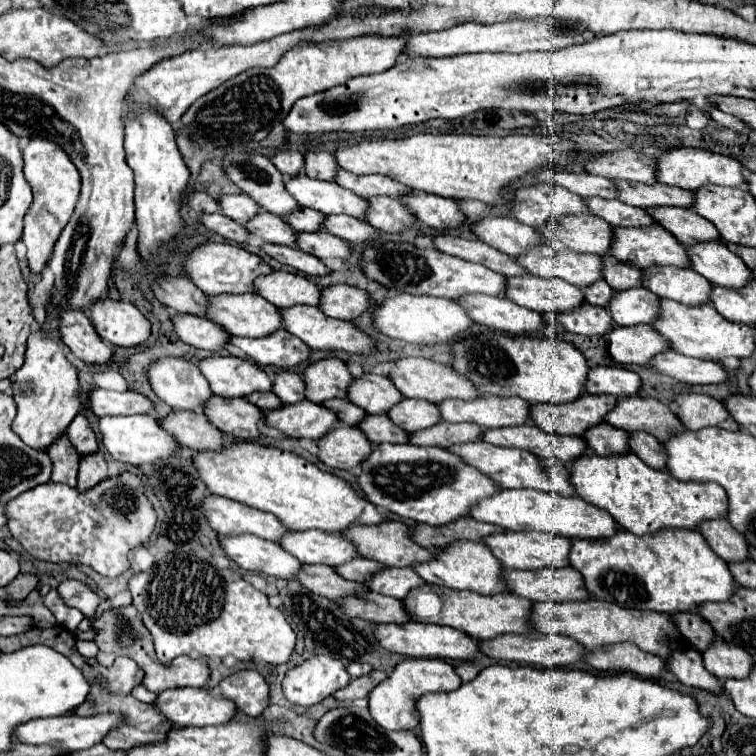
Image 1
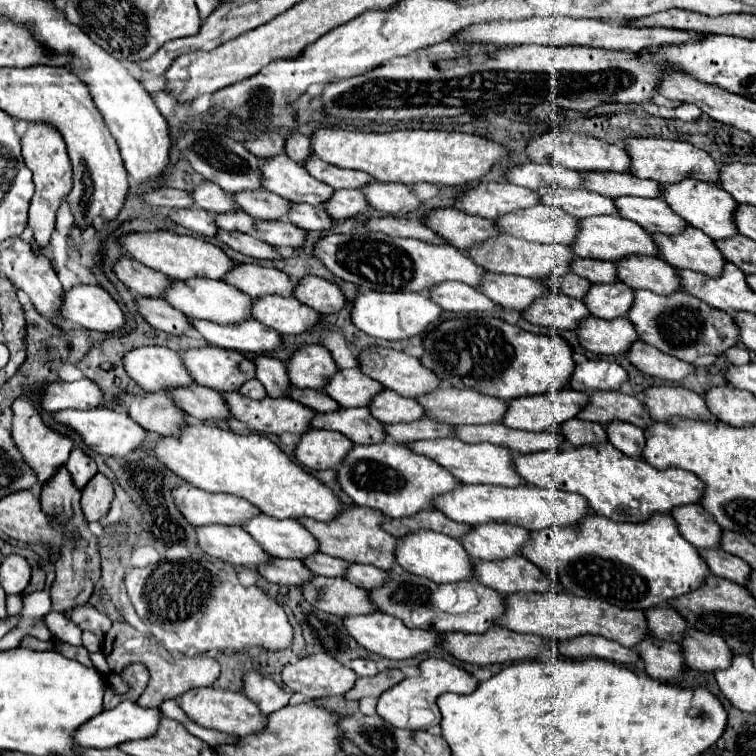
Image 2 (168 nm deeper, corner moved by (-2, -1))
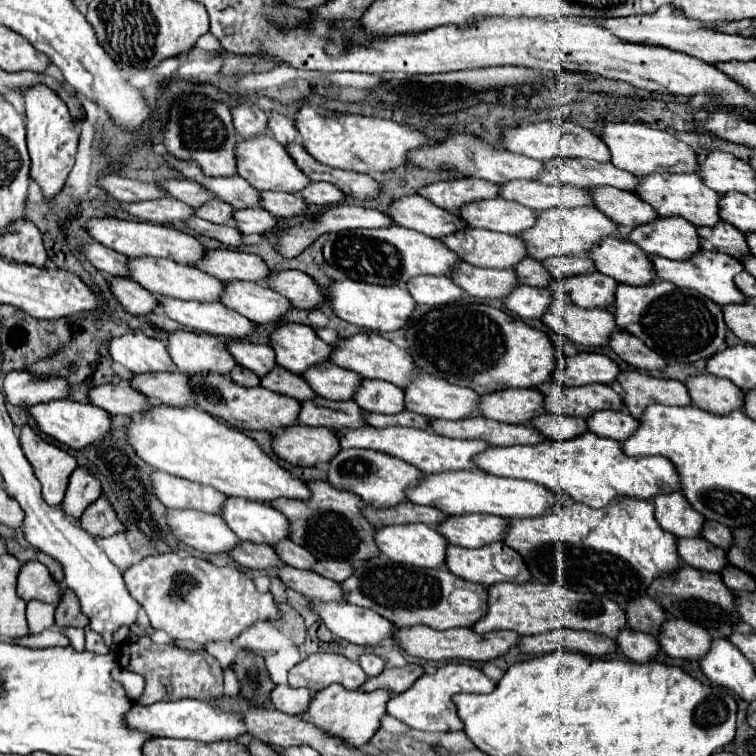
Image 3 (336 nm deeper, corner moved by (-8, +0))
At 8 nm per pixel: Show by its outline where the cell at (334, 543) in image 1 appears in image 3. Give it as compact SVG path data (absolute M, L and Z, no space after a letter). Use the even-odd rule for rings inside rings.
M228 497L222 507L222 517L242 541L276 545L290 539L290 521L270 505Z

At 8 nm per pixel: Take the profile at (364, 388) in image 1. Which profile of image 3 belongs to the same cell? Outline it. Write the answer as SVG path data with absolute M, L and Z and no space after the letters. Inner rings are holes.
M332 361L316 365L302 375L310 387L324 399L330 401L350 401L362 385L362 377L354 371L342 369Z

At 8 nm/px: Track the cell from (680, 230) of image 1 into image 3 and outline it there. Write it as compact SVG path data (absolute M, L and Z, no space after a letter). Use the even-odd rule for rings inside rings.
M594 187L594 201L598 201L596 207L618 225L640 227L658 219L656 209L652 209L650 203L642 201L632 191L622 191L616 187Z

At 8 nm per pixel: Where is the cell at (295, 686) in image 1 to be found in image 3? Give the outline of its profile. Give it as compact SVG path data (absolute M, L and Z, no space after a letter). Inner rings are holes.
M336 653L308 655L288 673L288 683L292 687L306 687L314 693L326 689L332 683L338 683L346 689L360 689L364 681L366 673L362 673L362 667Z

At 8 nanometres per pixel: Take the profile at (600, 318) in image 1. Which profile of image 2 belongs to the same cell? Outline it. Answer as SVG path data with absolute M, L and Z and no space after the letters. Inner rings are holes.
M554 292L538 298L532 302L532 306L528 306L528 310L522 312L522 318L526 318L530 324L556 326L564 330L574 330L574 326L578 326L578 322L586 316L590 316L590 312L582 300Z

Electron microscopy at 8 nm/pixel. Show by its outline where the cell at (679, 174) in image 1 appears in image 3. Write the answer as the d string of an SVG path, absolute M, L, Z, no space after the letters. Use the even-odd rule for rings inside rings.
M610 123L598 133L610 153L612 153L612 165L618 169L624 169L628 173L634 173L638 177L646 177L652 173L698 173L700 163L694 149L682 141L678 141L674 135L666 131L658 131L648 127L646 123Z

